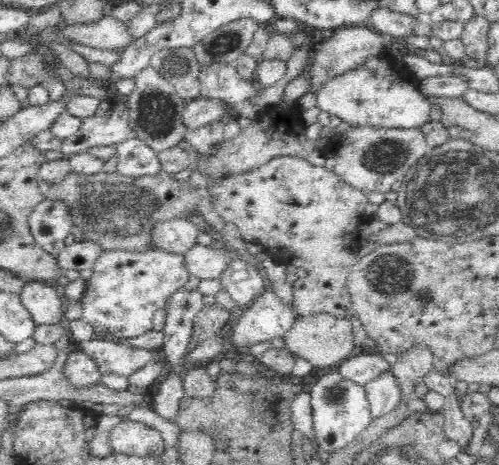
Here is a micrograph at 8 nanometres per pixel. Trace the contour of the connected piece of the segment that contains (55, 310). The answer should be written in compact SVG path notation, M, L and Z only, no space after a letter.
M28 280L22 287L19 298L37 326L63 323L64 302L54 287L41 281Z

